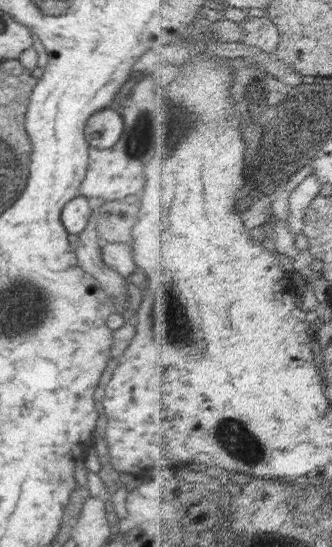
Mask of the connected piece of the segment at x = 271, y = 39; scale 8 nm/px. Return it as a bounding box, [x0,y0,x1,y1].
[242,16,281,57]

